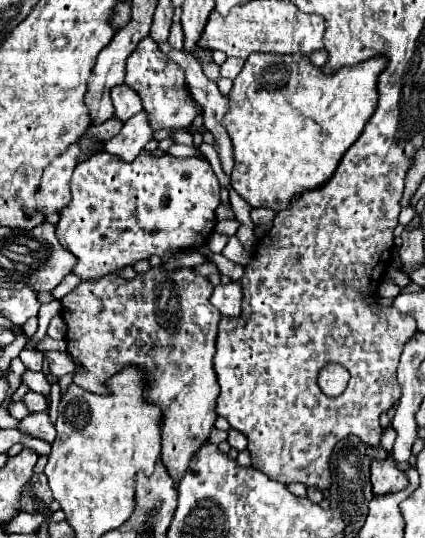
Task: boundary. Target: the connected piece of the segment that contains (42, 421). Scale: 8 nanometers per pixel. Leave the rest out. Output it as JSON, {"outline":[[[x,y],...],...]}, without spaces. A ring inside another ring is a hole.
{"outline":[[[28,414],[24,420],[20,420],[20,432],[40,438],[48,444],[52,444],[56,438],[56,430],[48,414]]]}

